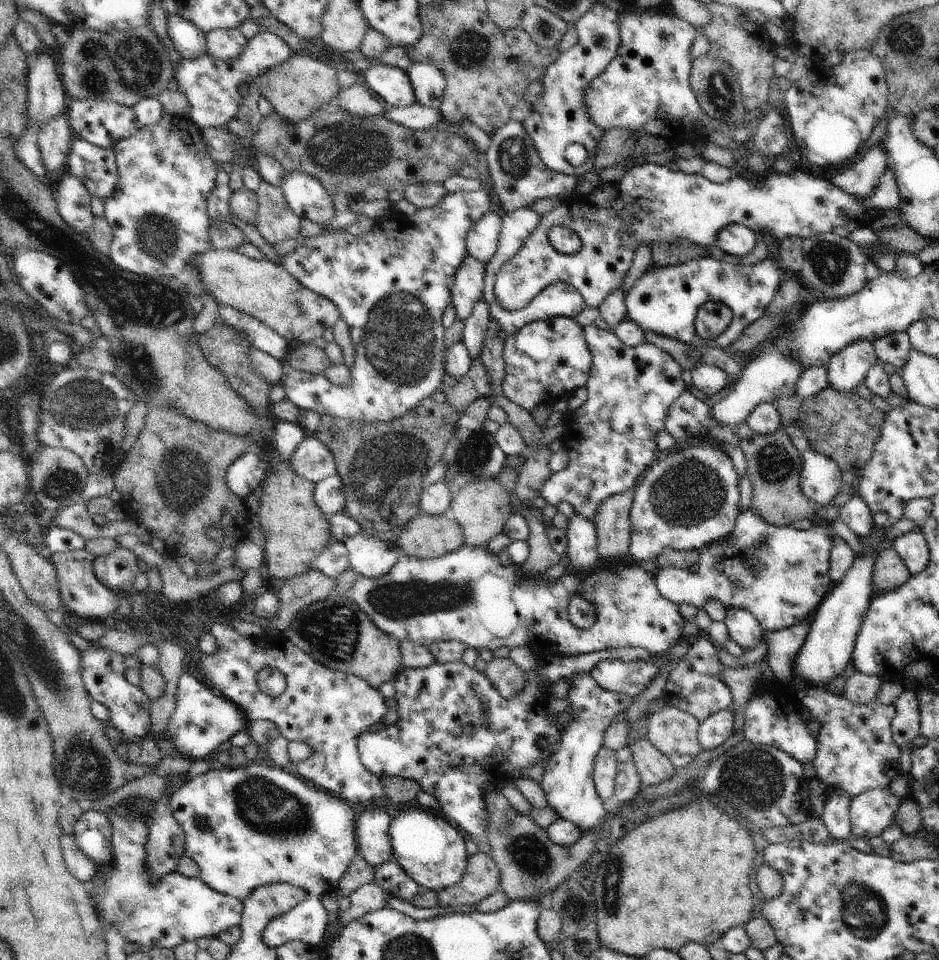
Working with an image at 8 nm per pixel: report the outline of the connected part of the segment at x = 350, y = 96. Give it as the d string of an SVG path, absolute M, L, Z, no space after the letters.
M356 82L353 86L341 89L335 101L339 106L352 115L370 117L371 115L384 115L385 109L370 92L363 82Z

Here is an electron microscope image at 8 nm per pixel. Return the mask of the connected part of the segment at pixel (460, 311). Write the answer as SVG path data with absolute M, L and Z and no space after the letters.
M469 255L454 276L451 289L451 306L457 313L456 321L466 321L476 302L483 296L485 266Z

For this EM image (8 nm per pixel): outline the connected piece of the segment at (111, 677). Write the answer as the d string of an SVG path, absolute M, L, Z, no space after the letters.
M92 645L81 652L81 676L91 700L100 703L110 711L109 720L112 727L120 731L120 742L112 743L116 755L124 761L128 760L128 762L134 763L129 758L129 749L136 738L150 730L152 702L139 687L126 681L125 672L127 669L124 666L124 661L125 657L122 654L104 649L99 645Z

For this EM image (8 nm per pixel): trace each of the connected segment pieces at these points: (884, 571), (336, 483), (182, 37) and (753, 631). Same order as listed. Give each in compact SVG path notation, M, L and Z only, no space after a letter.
M894 547L882 549L875 558L872 583L876 594L888 593L903 586L911 575Z
M331 475L318 483L314 483L313 498L315 504L327 517L343 512L345 495L341 479Z
M168 14L168 37L182 59L196 60L207 52L205 33L178 14Z
M728 608L724 625L727 627L730 639L745 650L752 650L766 634L760 622L745 609Z

